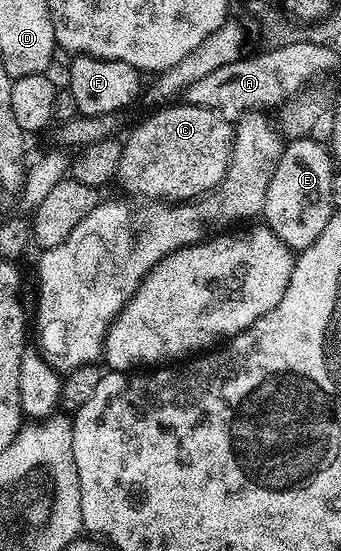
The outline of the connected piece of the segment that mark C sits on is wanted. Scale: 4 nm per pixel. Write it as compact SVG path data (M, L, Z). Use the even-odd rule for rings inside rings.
M173 104L163 108L156 108L151 111L149 118L144 118L132 131L129 132L128 138L123 139L124 147L122 148L122 160L120 161L120 173L118 182L121 182L128 190L133 190L133 195L147 196L152 200L191 200L199 198L201 194L207 194L208 191L214 189L217 184L226 176L228 165L232 162L232 140L234 137L233 123L227 122L222 116L218 116L218 112L214 112L210 108L202 108L201 106L190 106L187 104Z

